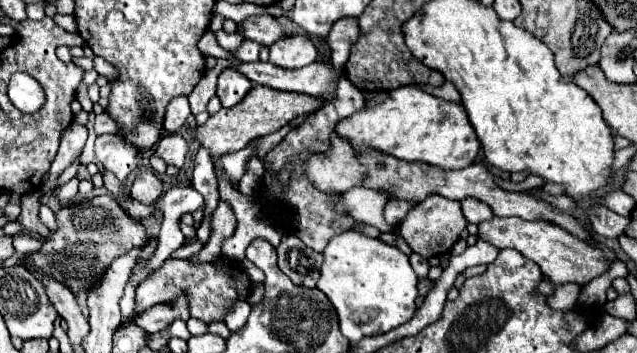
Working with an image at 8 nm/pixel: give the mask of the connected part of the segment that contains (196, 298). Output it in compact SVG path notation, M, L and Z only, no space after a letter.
M219 258L209 264L193 264L189 260L165 260L161 268L157 268L147 280L143 280L137 288L135 296L135 316L141 316L147 308L177 298L179 294L189 296L189 312L193 318L209 324L211 320L223 320L225 312L237 300L247 298L247 288L253 288L253 282L245 274L241 262Z

